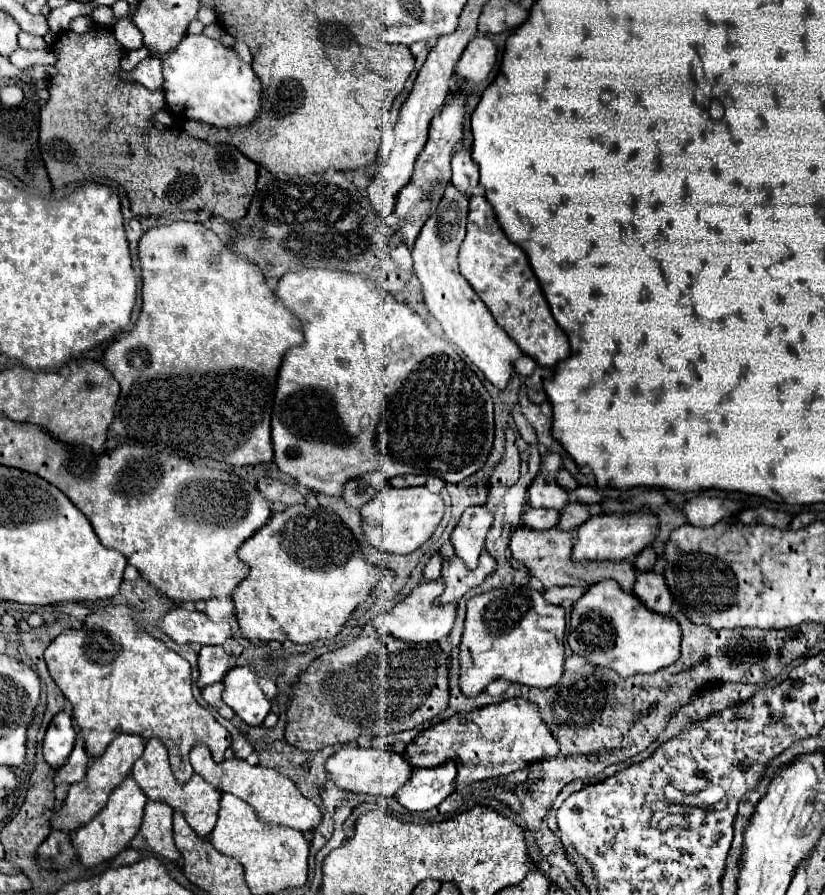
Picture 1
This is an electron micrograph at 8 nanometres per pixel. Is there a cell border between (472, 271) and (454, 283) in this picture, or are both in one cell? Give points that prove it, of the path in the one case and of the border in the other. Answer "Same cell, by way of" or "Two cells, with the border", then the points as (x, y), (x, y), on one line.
Two cells, with the border (466, 233), (458, 254), (459, 271), (488, 309)

